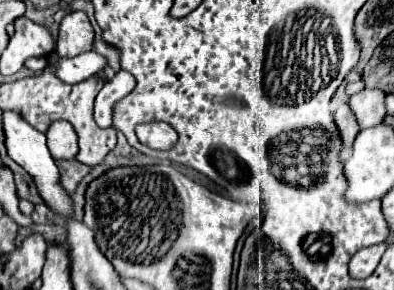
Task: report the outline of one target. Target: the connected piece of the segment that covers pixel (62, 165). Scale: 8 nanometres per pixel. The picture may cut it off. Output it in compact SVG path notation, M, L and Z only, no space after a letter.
M59 159L59 161L57 161L57 167L59 167L59 173L61 173L61 187L63 187L65 191L69 189L69 193L75 191L77 183L81 181L81 177L89 171L89 167L83 165L83 163L79 163L77 159L71 159L71 161Z

